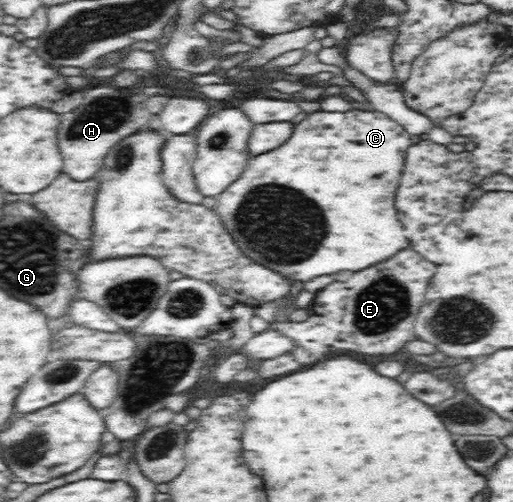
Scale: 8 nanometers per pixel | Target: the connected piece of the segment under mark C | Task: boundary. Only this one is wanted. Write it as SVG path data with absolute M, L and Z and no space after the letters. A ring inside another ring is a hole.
M361 108L349 112L320 110L306 118L293 128L285 144L263 156L252 156L239 180L215 197L215 210L239 250L257 265L275 270L275 274L279 272L290 285L341 270L357 272L389 260L407 248L395 210L395 192L405 164L405 152L412 145L410 134L385 114ZM271 196L277 196L277 204Z

